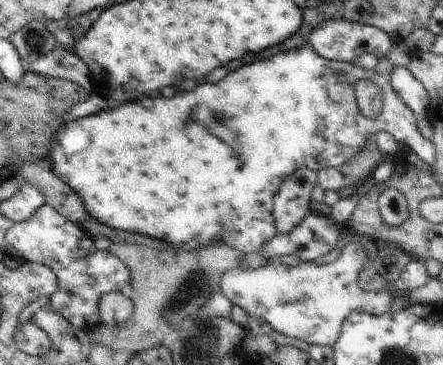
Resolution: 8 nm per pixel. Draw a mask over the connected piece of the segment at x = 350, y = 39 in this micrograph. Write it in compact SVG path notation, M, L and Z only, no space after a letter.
M340 16L328 19L315 29L309 36L307 43L314 47L314 50L325 59L332 62L357 63L357 59L363 53L373 53L377 59L387 55L391 51L394 38L373 26L364 26L355 22L348 22L341 19Z

